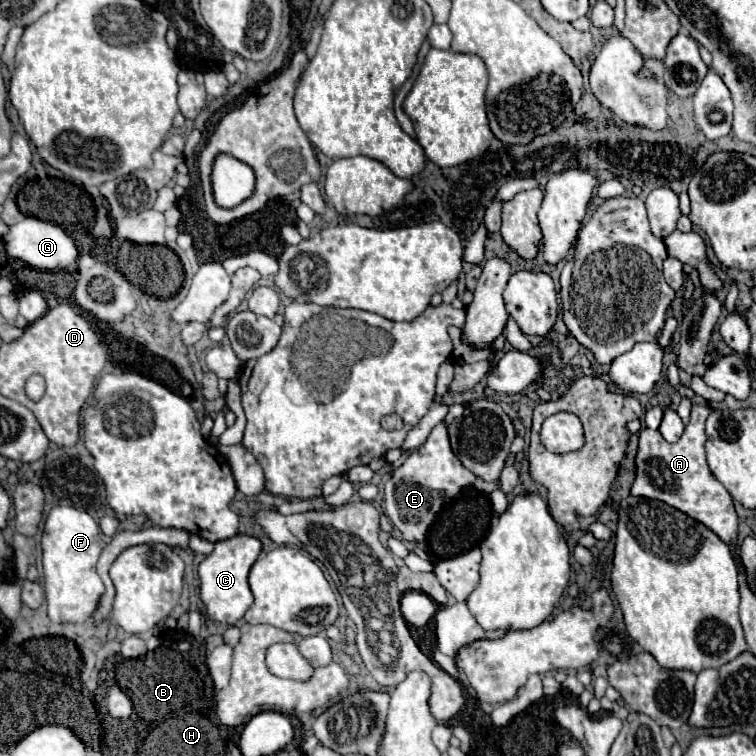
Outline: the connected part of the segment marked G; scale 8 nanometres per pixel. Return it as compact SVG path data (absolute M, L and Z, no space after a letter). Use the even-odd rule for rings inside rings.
M27 216L21 222L17 222L15 226L11 226L9 234L5 236L5 248L7 248L9 256L23 260L37 270L63 270L69 264L73 264L79 256L75 242L65 234L65 230L61 226L37 220L33 216Z

